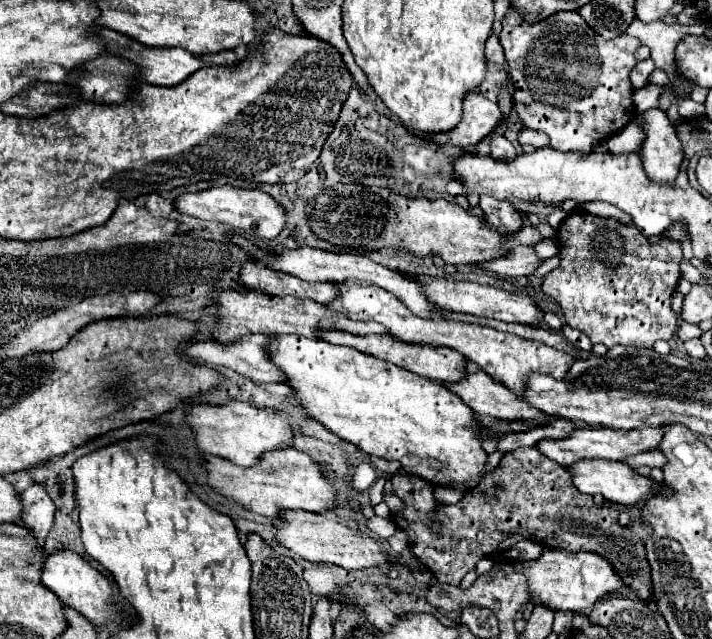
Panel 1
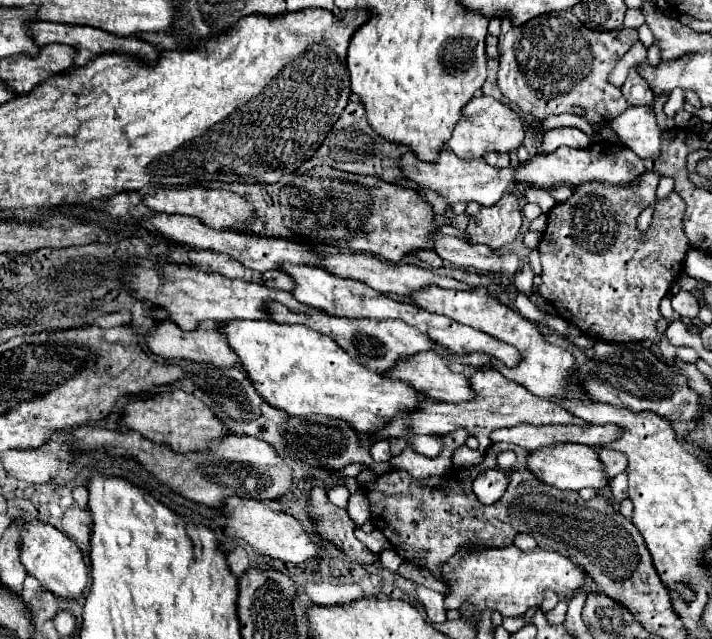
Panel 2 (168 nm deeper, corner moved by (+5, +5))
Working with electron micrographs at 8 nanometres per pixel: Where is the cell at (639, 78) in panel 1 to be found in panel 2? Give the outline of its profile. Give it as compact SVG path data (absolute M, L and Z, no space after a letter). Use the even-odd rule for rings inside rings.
M630 68L626 82L622 84L622 94L628 100L628 104L652 104L654 92L650 90L644 76L638 72L638 68Z

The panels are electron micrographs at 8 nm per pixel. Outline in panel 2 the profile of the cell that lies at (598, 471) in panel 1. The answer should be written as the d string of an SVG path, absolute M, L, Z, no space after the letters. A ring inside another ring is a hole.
M562 444L556 448L542 448L542 450L534 450L528 458L528 466L534 470L534 474L538 474L538 478L542 478L542 482L562 488L562 490L582 490L582 488L594 488L594 490L602 490L610 484L610 478L604 470L604 464L598 456L598 452L590 446L582 446L582 444Z

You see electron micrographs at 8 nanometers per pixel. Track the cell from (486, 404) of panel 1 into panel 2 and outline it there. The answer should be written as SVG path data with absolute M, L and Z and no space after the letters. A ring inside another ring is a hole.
M434 350L422 352L418 358L410 358L410 362L400 362L388 376L410 382L420 394L442 402L468 402L476 398L476 392L468 384L468 376L452 372L450 358L444 358Z

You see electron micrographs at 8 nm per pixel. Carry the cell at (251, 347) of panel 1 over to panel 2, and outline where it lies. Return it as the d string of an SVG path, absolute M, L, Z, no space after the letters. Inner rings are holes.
M164 320L150 332L146 342L150 350L162 358L184 358L184 360L194 360L194 362L210 362L214 366L242 366L238 354L230 348L226 334L222 334L222 324L216 320L200 322L200 328L194 332L184 332L172 320Z

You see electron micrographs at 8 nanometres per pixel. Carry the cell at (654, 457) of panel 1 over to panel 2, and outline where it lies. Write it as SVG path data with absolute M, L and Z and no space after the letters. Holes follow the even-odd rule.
M598 448L598 454L600 454L606 470L610 470L610 478L624 472L628 466L628 458L624 452L616 452L612 448Z

